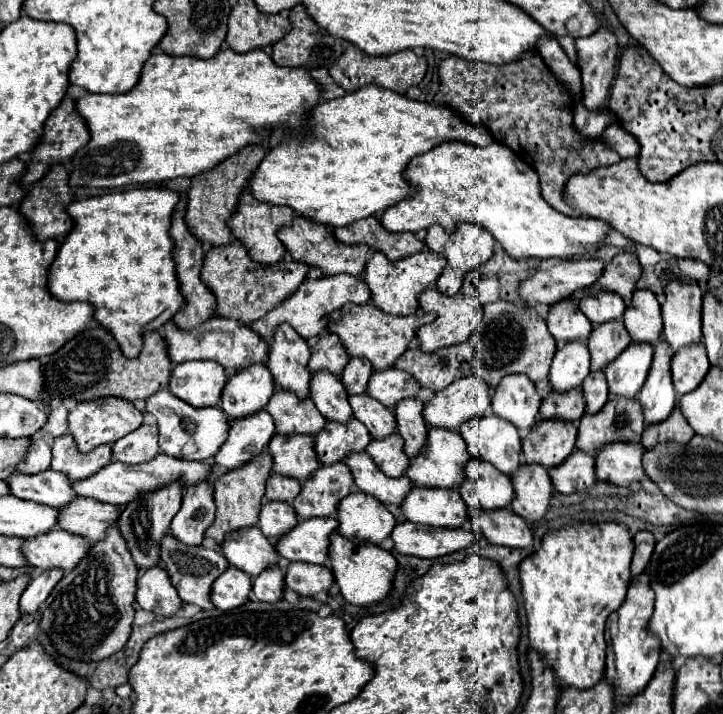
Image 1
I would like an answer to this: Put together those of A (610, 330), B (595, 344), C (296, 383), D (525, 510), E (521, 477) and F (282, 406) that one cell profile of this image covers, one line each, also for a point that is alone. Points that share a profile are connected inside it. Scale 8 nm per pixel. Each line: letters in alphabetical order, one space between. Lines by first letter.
A B
C
D E
F

